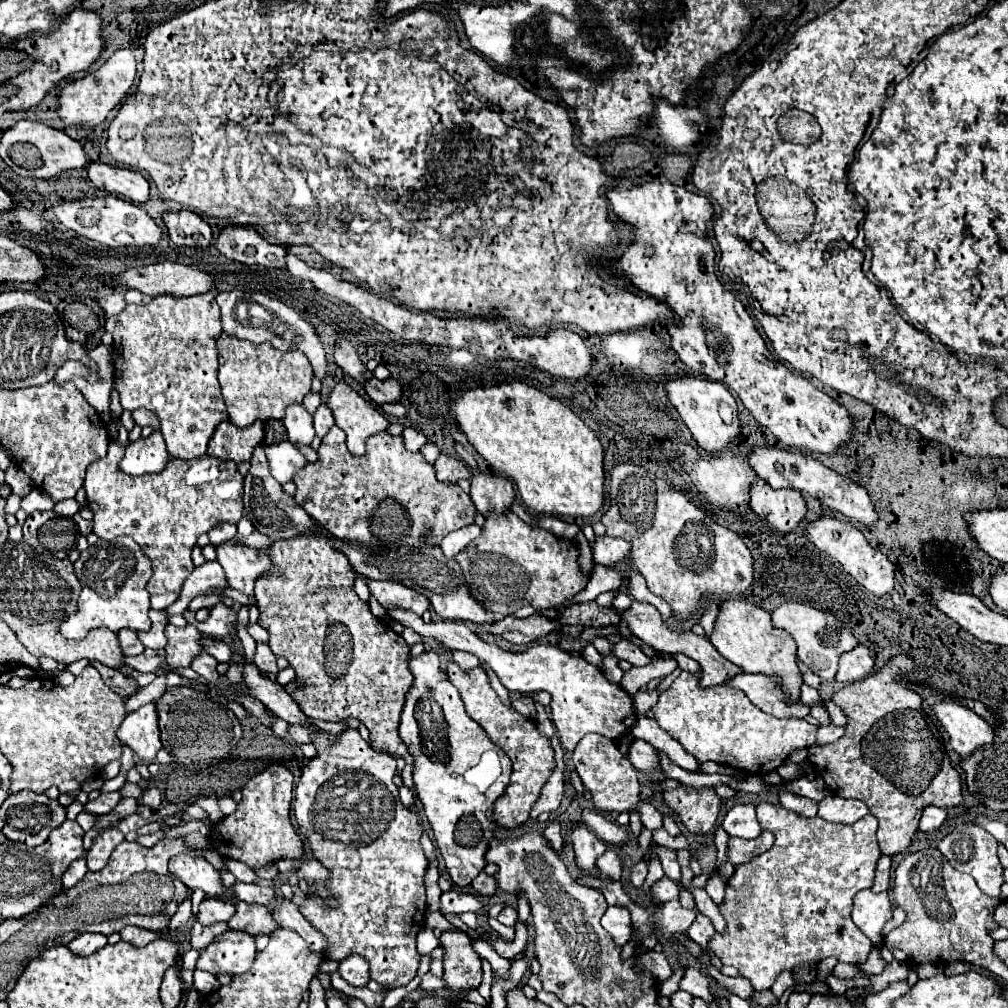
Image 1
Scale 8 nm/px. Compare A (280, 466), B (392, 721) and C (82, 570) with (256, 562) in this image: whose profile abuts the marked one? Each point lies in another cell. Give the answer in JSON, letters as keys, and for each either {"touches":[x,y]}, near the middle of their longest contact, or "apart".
{"A":"apart","B":{"touches":[268,572]},"C":"apart"}

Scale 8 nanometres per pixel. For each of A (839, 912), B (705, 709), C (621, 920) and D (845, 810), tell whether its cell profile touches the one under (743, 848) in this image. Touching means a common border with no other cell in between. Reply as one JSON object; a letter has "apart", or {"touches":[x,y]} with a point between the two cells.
{"A":{"touches":[763,852]},"B":"apart","C":"apart","D":"apart"}

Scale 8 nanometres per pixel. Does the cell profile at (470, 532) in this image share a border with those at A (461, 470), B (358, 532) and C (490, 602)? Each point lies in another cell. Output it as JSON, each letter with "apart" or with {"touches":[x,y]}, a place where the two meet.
{"A":"apart","B":{"touches":[454,531]},"C":{"touches":[470,543]}}

